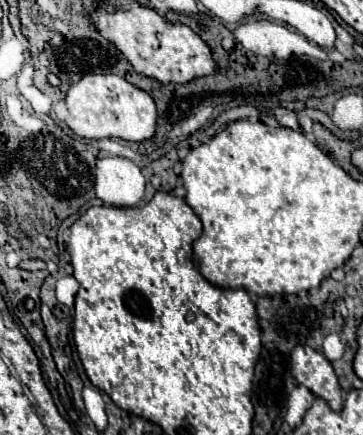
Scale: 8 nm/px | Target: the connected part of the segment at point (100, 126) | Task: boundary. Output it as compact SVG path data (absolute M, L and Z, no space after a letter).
M86 75L68 89L64 103L68 107L64 123L84 139L118 137L124 141L144 141L156 131L156 105L152 97L118 75Z

